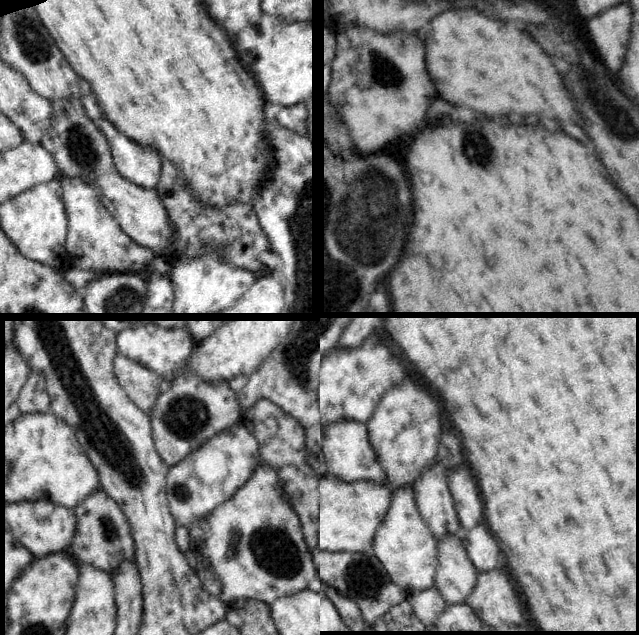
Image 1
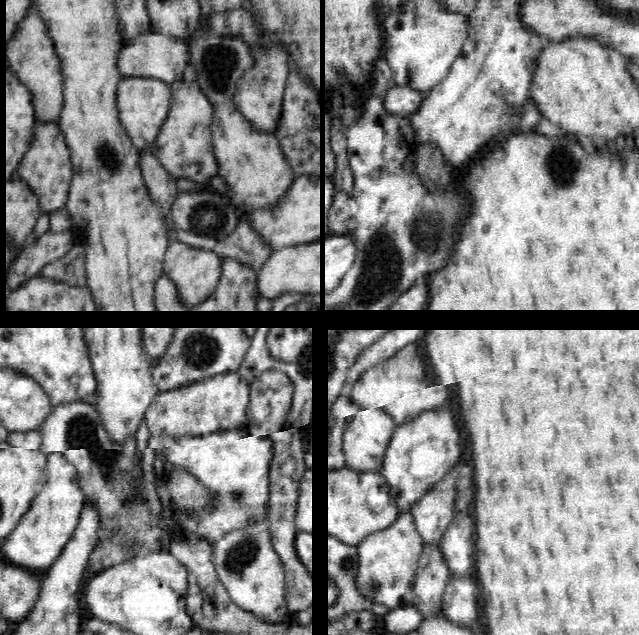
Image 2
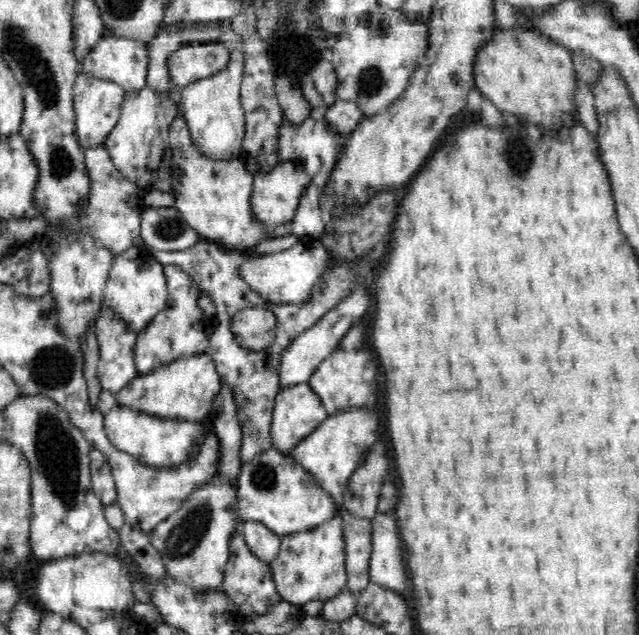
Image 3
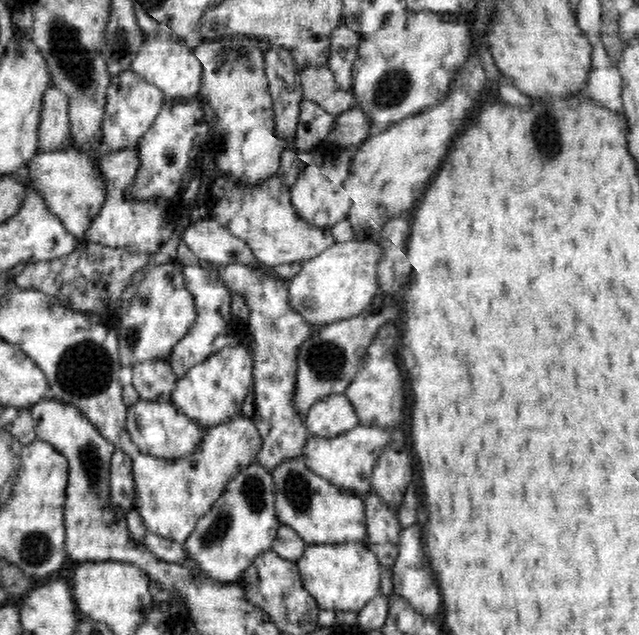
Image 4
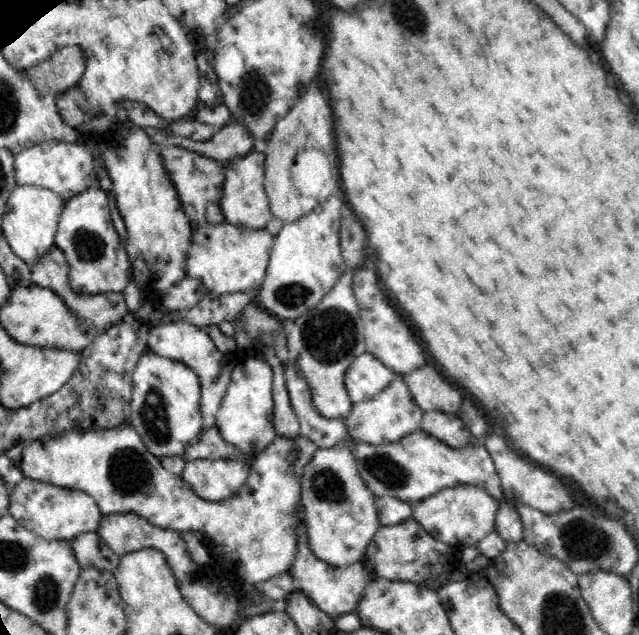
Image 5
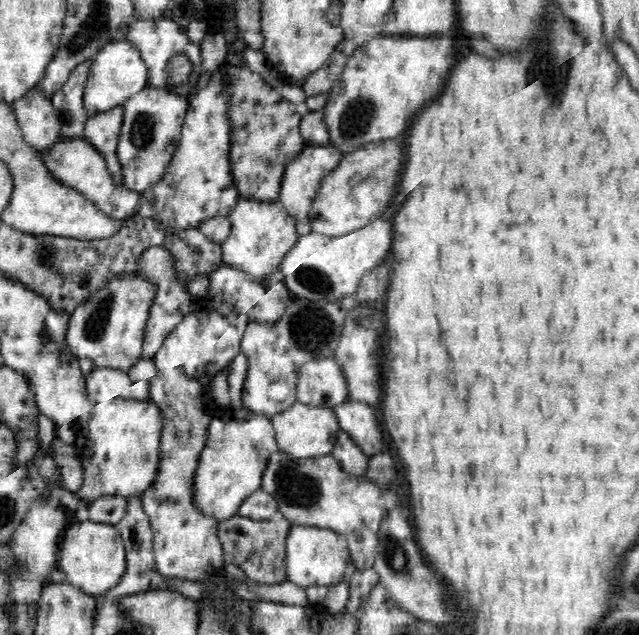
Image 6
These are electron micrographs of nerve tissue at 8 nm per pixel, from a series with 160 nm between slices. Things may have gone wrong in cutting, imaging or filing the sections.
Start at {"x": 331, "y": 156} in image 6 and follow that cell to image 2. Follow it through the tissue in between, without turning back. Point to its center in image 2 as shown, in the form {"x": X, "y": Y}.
{"x": 303, "y": 217}

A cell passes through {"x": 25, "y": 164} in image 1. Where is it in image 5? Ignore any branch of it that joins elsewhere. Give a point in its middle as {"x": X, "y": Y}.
{"x": 68, "y": 169}

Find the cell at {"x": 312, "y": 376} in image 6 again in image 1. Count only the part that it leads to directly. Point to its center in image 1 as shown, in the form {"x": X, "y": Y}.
{"x": 349, "y": 456}

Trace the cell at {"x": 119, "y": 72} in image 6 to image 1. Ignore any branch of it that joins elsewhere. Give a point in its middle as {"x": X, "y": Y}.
{"x": 36, "y": 220}

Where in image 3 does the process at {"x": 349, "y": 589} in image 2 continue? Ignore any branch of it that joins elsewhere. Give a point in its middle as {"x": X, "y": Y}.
{"x": 263, "y": 543}

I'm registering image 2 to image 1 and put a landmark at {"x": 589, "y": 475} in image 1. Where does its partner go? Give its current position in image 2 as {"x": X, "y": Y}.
{"x": 589, "y": 558}

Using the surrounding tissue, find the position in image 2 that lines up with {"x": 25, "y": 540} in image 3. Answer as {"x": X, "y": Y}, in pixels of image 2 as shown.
{"x": 82, "y": 547}

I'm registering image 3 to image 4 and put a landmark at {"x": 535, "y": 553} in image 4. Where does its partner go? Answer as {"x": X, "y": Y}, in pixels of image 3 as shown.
{"x": 509, "y": 533}

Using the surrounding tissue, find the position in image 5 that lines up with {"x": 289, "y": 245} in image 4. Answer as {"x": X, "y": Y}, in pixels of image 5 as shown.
{"x": 239, "y": 262}

